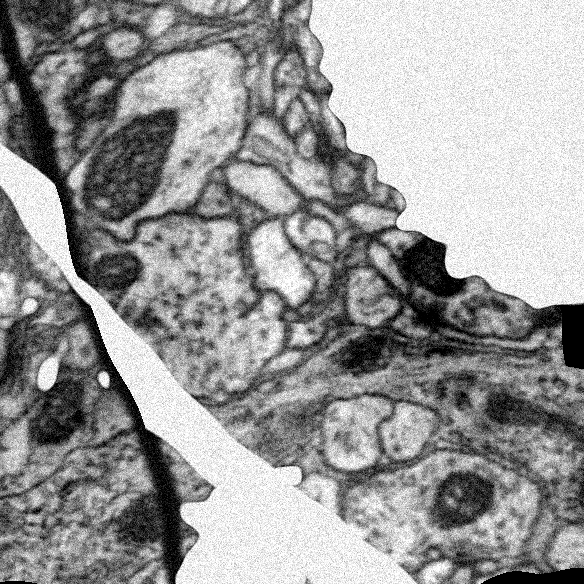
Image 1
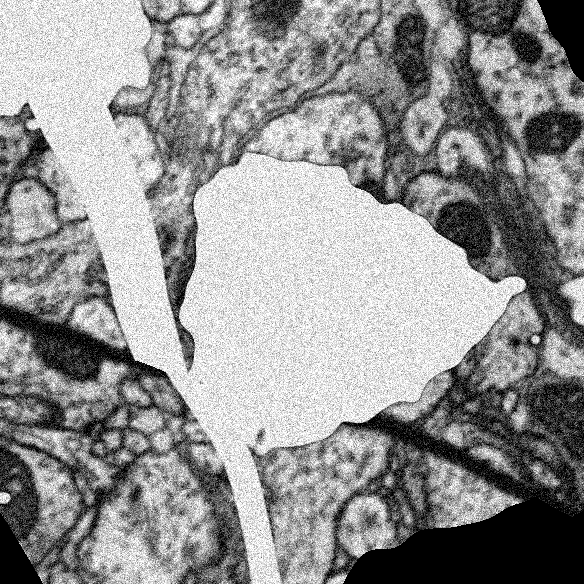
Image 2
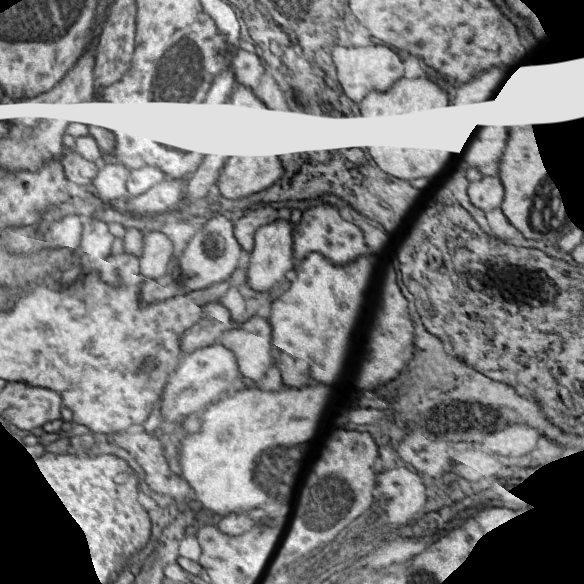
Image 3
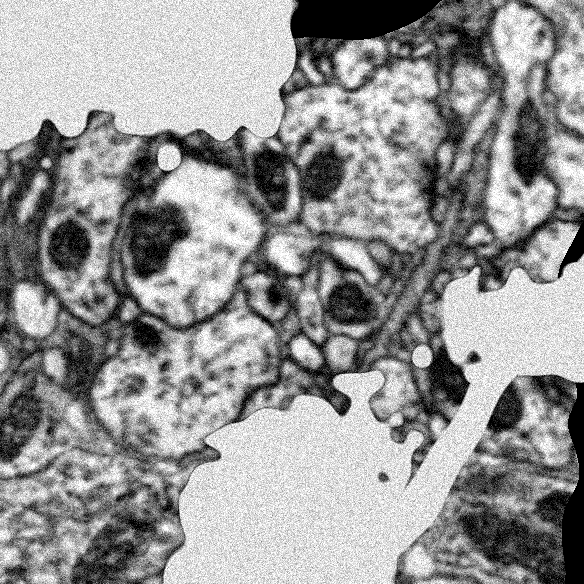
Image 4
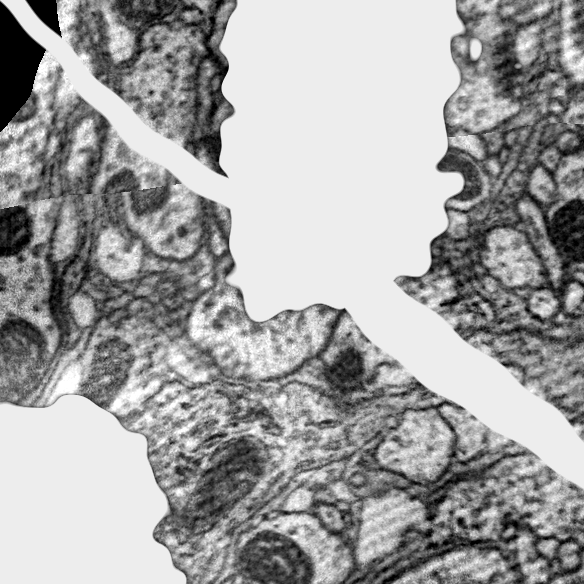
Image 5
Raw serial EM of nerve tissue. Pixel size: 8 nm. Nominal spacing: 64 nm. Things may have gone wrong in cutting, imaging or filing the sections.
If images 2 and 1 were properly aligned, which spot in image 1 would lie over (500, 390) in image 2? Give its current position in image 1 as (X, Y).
(84, 56)

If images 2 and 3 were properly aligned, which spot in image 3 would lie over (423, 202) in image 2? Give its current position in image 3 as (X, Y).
(349, 455)

